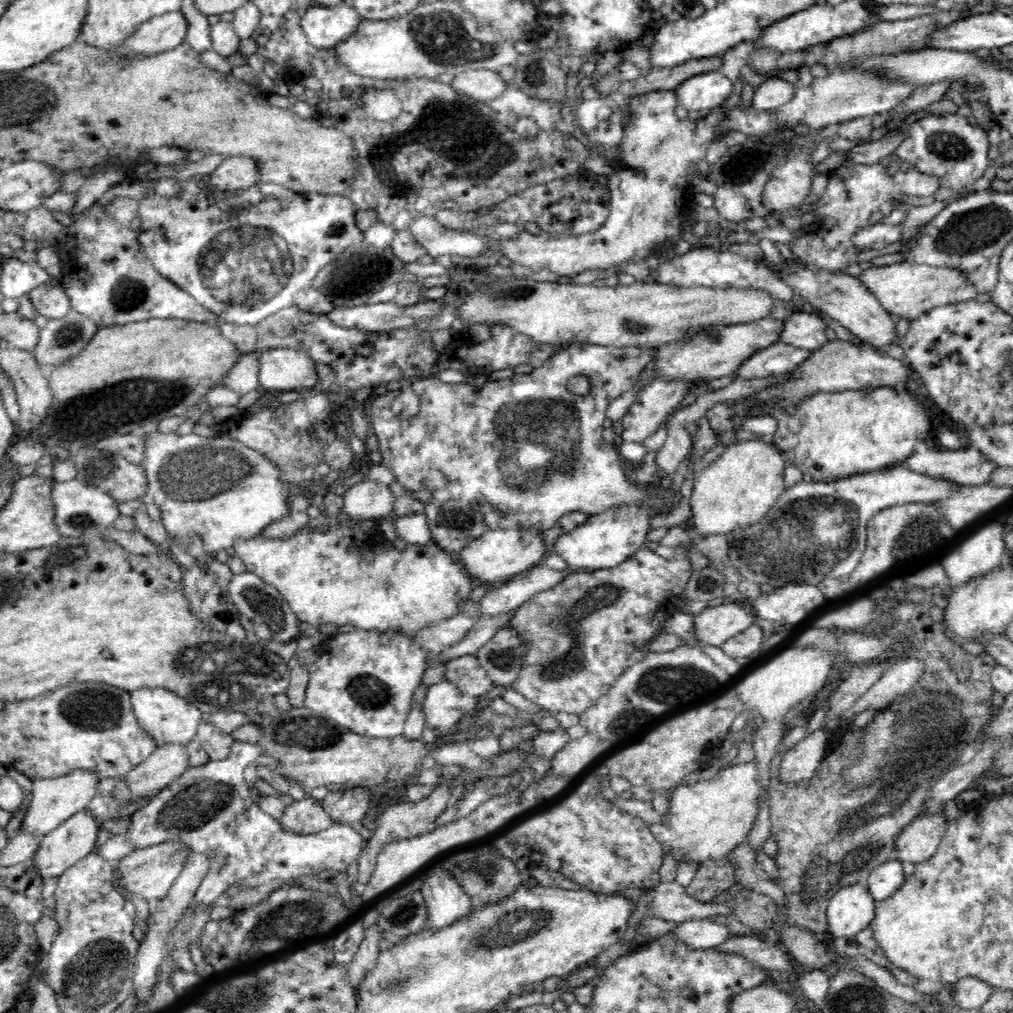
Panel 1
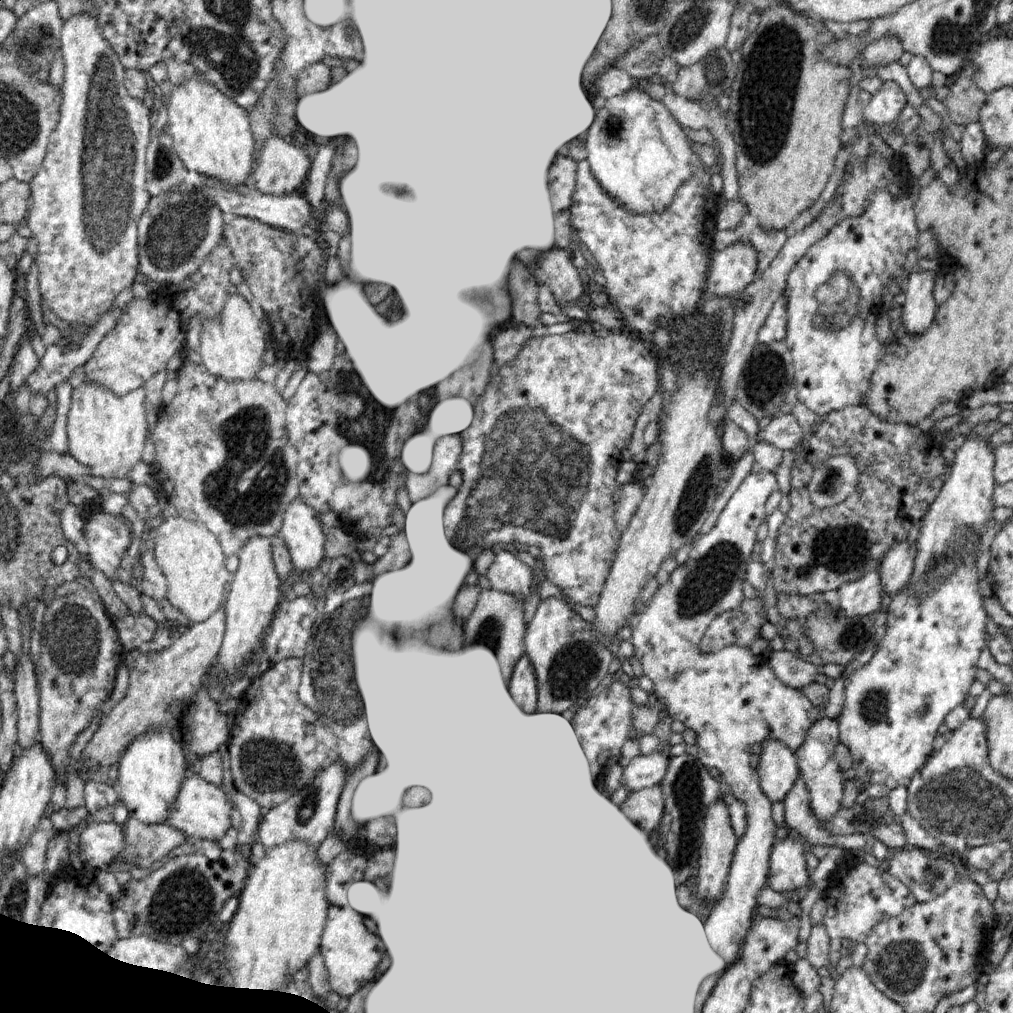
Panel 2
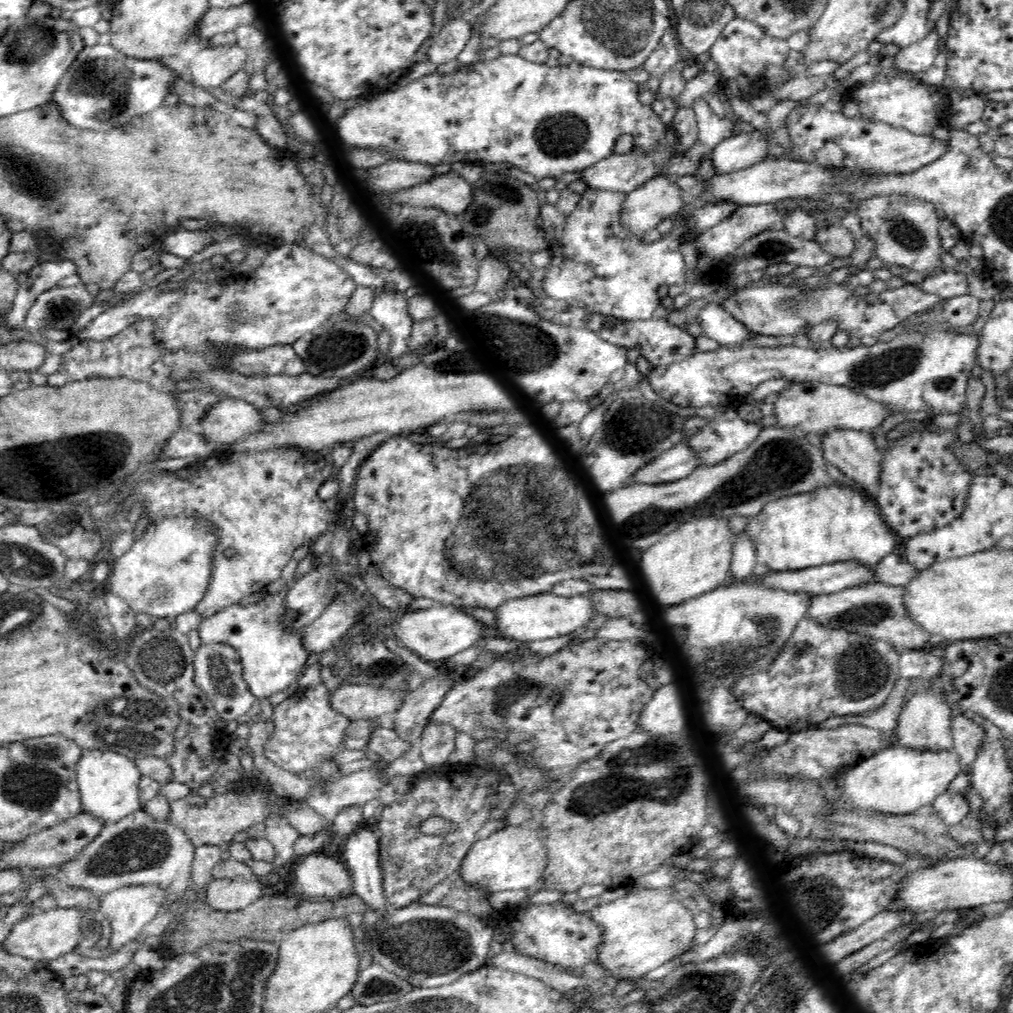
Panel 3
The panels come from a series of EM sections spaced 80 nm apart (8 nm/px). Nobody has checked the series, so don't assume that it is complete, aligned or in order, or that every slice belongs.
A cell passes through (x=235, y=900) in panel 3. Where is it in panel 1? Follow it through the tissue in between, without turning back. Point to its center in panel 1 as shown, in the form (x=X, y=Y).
(x=306, y=816)

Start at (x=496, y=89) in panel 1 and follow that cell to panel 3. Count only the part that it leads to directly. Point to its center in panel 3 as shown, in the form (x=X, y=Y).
(x=391, y=177)

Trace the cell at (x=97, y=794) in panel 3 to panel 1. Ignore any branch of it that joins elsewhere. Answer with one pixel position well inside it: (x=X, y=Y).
(x=168, y=719)

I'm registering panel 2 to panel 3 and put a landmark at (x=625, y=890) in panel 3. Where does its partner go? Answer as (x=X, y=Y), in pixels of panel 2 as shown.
(x=152, y=414)

